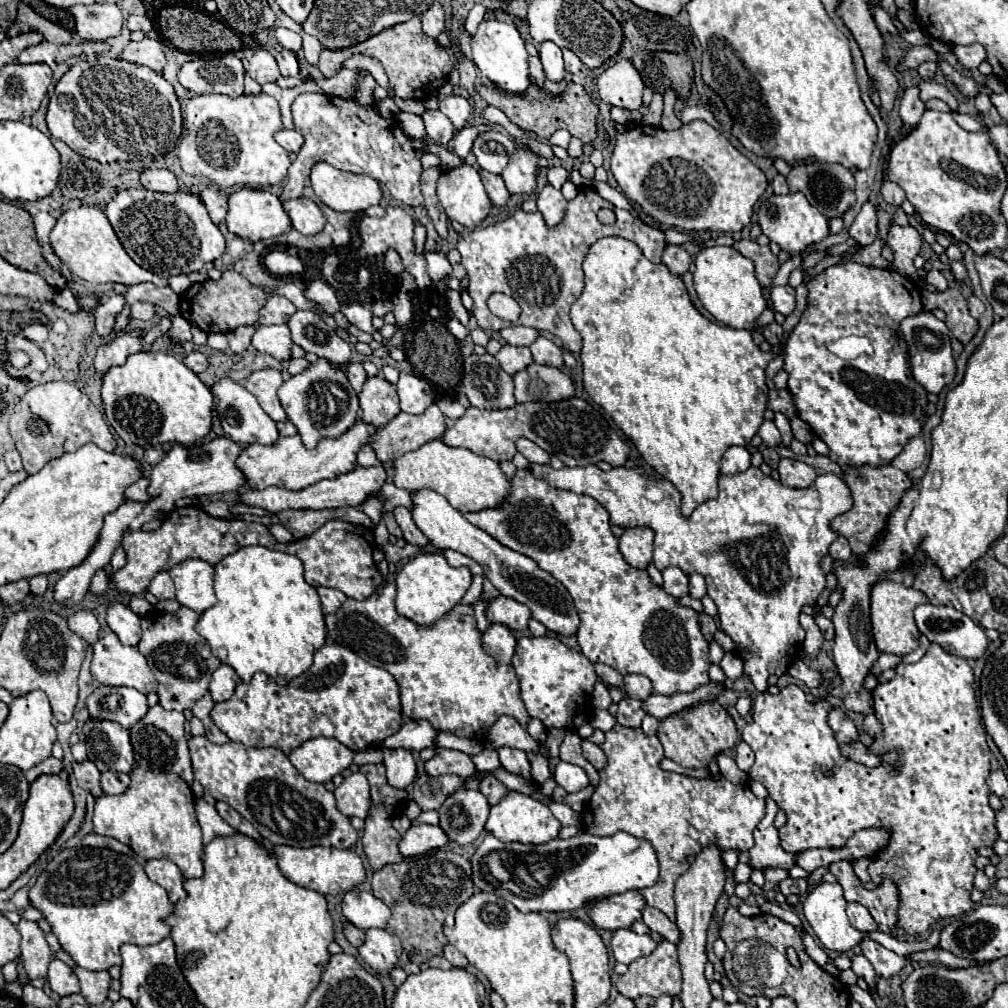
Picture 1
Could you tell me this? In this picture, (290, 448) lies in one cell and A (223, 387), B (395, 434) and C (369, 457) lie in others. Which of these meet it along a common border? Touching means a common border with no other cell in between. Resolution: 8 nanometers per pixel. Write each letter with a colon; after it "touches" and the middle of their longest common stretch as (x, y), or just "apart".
A: touches (262, 444)
B: touches (372, 436)
C: touches (358, 450)

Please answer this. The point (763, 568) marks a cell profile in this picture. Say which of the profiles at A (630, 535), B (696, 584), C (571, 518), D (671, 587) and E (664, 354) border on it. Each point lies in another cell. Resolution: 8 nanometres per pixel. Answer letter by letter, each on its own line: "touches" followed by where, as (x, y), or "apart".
A: touches (653, 536)
B: touches (703, 579)
C: touches (573, 492)
D: touches (678, 568)
E: touches (680, 496)

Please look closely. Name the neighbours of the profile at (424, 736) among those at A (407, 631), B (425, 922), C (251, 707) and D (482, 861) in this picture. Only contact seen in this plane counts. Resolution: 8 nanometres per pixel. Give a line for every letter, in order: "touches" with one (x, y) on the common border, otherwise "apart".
A: touches (428, 722)
B: apart
C: touches (390, 735)
D: apart

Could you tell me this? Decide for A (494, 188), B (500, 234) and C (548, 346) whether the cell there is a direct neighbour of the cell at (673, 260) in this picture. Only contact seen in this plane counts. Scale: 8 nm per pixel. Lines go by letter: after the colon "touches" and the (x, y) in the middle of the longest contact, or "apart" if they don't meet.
A: apart
B: touches (662, 253)
C: apart

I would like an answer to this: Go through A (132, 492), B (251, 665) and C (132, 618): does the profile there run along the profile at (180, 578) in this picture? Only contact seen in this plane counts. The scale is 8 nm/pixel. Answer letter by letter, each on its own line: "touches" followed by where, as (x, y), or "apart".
A: apart
B: touches (213, 591)
C: apart

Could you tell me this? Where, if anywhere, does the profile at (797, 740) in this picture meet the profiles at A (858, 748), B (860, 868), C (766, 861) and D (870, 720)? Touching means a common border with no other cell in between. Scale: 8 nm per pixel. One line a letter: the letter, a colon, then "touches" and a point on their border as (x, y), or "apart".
A: touches (861, 762)
B: touches (867, 869)
C: touches (782, 846)
D: touches (880, 723)

